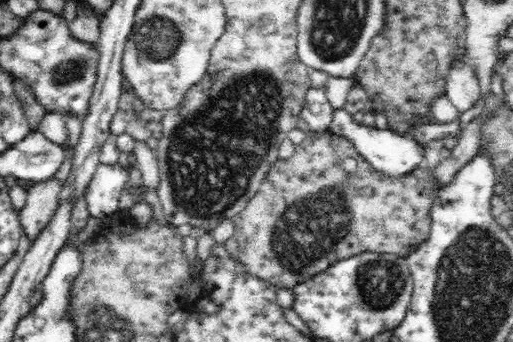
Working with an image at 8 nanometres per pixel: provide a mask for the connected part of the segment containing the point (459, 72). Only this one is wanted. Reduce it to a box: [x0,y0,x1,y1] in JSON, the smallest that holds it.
[445,53,481,114]

